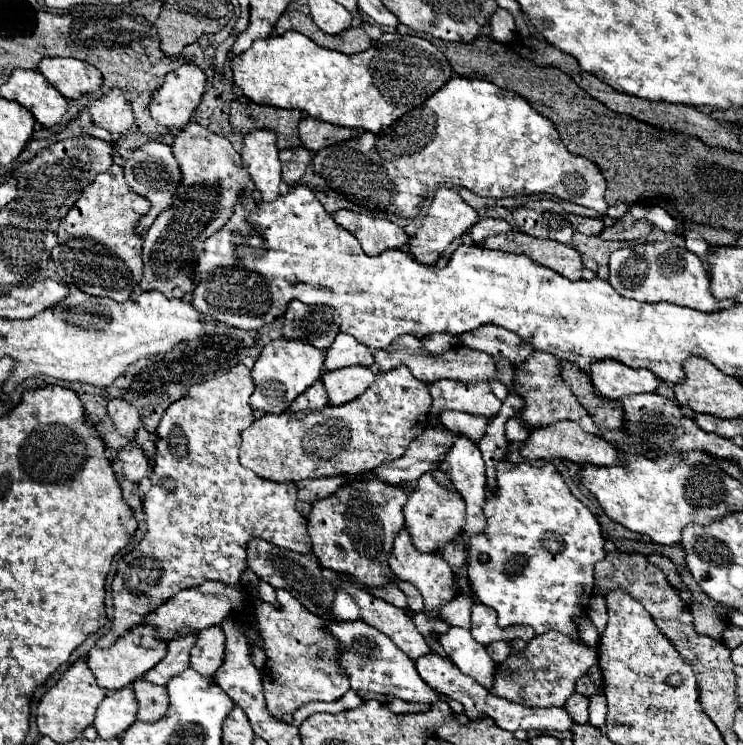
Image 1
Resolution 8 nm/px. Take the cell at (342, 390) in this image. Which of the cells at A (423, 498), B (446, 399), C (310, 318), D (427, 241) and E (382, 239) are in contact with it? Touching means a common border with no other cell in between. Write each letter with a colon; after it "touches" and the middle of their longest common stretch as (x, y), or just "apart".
A: apart
B: apart
C: apart
D: apart
E: apart

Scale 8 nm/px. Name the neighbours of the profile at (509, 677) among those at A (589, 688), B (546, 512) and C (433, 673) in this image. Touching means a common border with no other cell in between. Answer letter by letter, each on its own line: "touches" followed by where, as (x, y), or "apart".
A: touches (577, 680)
B: touches (560, 632)
C: touches (520, 703)

